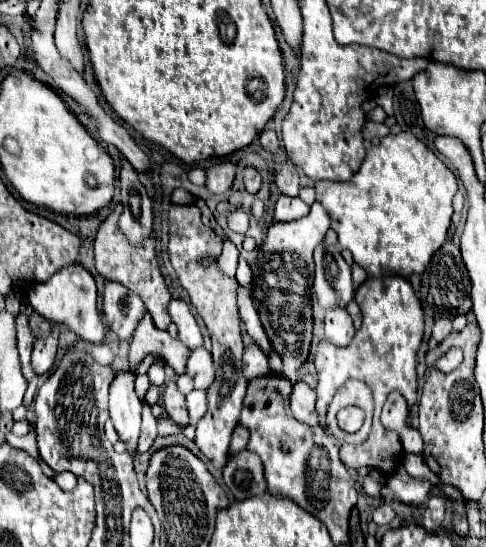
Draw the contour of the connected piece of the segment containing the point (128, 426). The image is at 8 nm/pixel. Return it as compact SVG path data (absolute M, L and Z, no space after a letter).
M120 369L114 373L110 383L110 419L118 429L122 441L128 443L128 451L134 455L140 437L142 421L142 401L134 393L136 375L130 369Z

